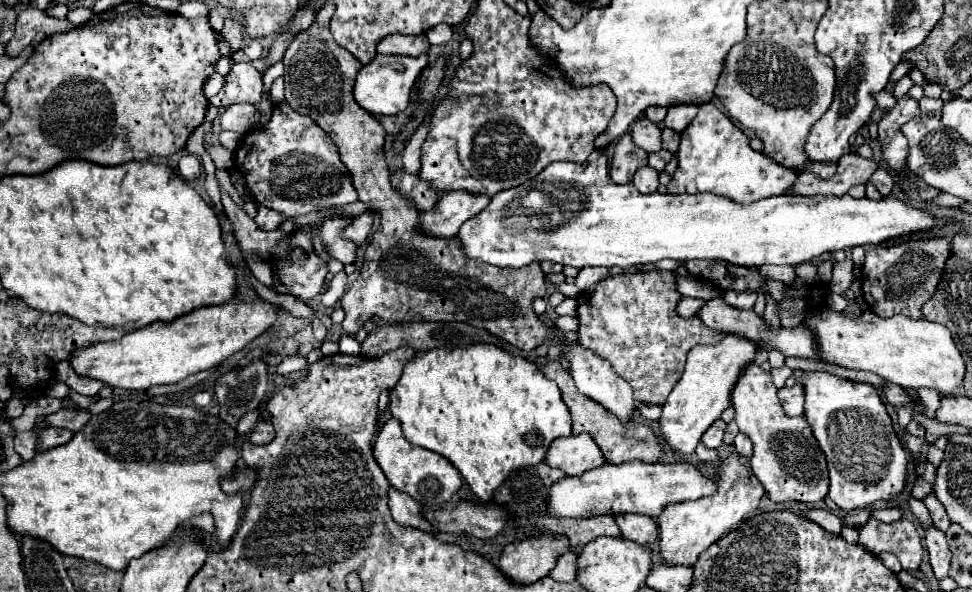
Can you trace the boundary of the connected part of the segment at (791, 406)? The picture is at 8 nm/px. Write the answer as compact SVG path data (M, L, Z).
M794 384L792 388L780 388L778 398L786 416L794 416L804 410L804 388L800 384Z

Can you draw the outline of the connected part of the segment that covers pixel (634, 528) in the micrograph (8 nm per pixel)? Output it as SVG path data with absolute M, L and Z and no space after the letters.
M618 514L614 516L620 532L624 538L634 540L642 546L648 546L656 540L658 536L658 526L654 520L648 520L646 516L638 516L638 514Z

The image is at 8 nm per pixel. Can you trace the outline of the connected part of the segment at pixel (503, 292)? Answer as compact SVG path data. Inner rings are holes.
M324 4L316 14L314 24L290 42L282 62L286 102L296 108L296 112L316 120L334 140L346 168L352 172L360 202L364 202L372 214L380 216L380 224L366 248L360 278L340 300L346 312L342 322L344 332L354 336L370 318L402 324L414 320L414 316L422 316L424 320L450 322L454 318L476 324L526 352L542 344L560 342L558 330L540 322L532 308L534 298L546 296L540 264L496 268L480 264L480 260L464 260L456 238L428 236L418 226L422 212L390 184L390 170L384 154L386 132L382 124L370 112L360 108L352 96L354 80L362 64L334 42L330 34L332 14L332 4Z

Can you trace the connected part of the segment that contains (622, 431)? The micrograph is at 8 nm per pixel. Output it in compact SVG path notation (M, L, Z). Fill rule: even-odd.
M548 362L544 368L542 368L544 376L548 380L554 380L562 392L562 400L564 404L568 406L570 414L572 414L572 432L588 432L594 442L600 446L604 458L609 463L620 464L623 462L630 462L630 460L640 460L640 462L656 463L662 456L662 448L660 448L660 440L658 436L652 432L652 428L648 424L638 423L631 421L627 424L627 427L616 420L616 416L612 416L612 412L608 412L606 408L602 408L600 404L596 404L592 398L584 396L578 392L572 376L568 370L564 370L560 366L560 362Z

